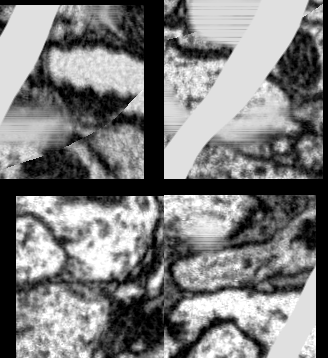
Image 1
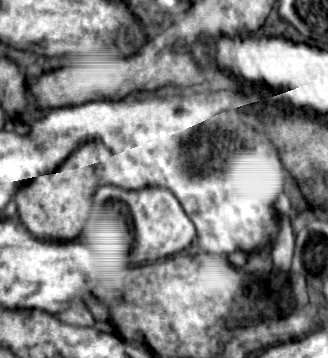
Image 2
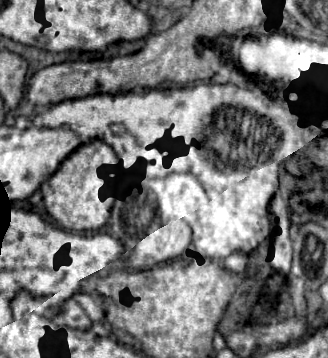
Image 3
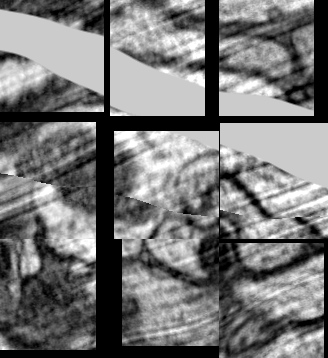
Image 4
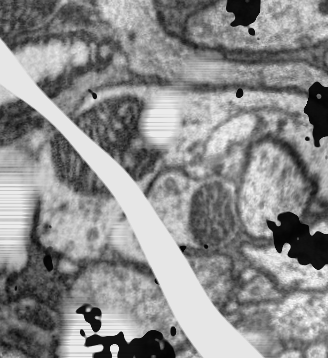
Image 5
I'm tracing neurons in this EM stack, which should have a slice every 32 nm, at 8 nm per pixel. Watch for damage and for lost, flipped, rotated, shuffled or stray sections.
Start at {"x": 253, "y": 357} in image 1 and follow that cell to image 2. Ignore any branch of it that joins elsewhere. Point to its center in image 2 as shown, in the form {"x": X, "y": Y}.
{"x": 54, "y": 204}

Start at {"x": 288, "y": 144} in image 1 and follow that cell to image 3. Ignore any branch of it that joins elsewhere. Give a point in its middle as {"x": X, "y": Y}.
{"x": 91, "y": 303}

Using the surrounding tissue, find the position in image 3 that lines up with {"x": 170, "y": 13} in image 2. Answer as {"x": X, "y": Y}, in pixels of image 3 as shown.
{"x": 172, "y": 8}

